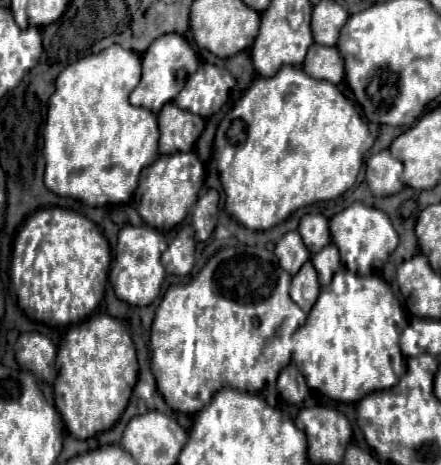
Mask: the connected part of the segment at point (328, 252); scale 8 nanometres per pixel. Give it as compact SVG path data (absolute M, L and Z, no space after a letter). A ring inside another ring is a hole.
M331 243L331 245L323 247L319 253L315 253L315 255L311 257L311 263L313 263L315 269L317 269L321 287L327 287L331 282L335 271L341 267L339 249Z

